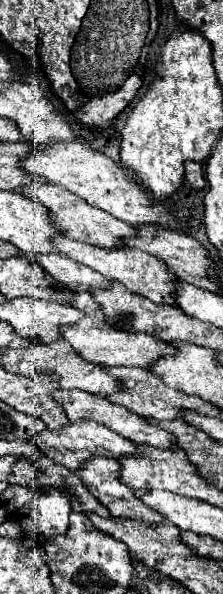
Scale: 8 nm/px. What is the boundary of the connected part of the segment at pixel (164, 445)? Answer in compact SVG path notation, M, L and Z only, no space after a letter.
M59 391L55 393L55 399L63 405L69 421L95 421L95 423L103 423L105 427L109 427L111 431L123 435L125 439L137 443L137 445L151 445L151 447L161 447L161 449L173 449L177 445L177 439L173 433L157 427L157 425L151 425L145 417L129 411L127 407L121 407L121 405L113 405L109 403L105 397L93 397L89 393L81 393L81 391Z

